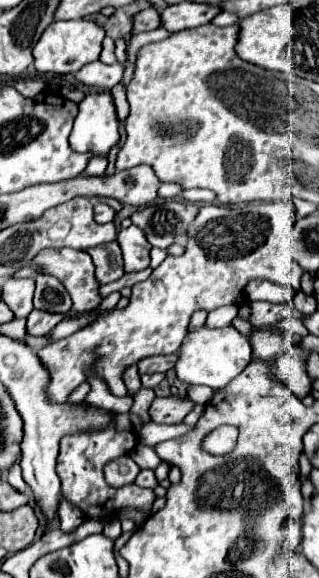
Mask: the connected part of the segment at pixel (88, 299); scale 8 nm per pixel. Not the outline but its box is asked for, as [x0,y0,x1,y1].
[31,249,101,313]

